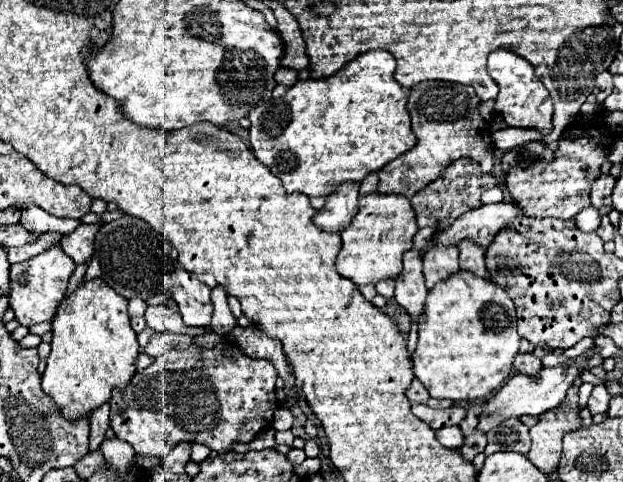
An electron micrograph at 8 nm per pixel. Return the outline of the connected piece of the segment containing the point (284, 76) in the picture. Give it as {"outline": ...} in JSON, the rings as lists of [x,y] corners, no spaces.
{"outline":[[[281,66],[281,68],[279,68],[279,72],[275,74],[275,80],[277,80],[277,84],[283,84],[283,86],[293,86],[293,84],[297,82],[297,74],[299,74],[297,70]]]}

